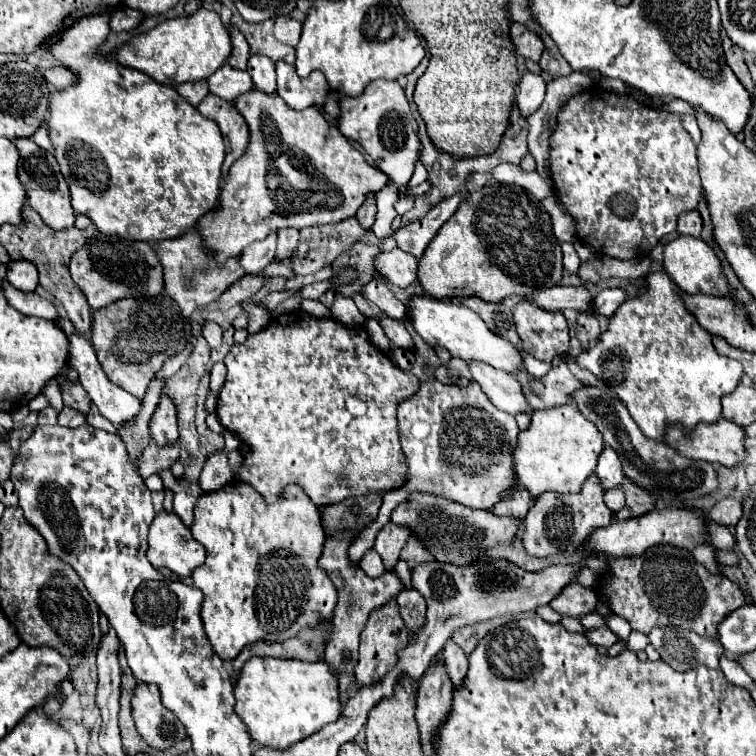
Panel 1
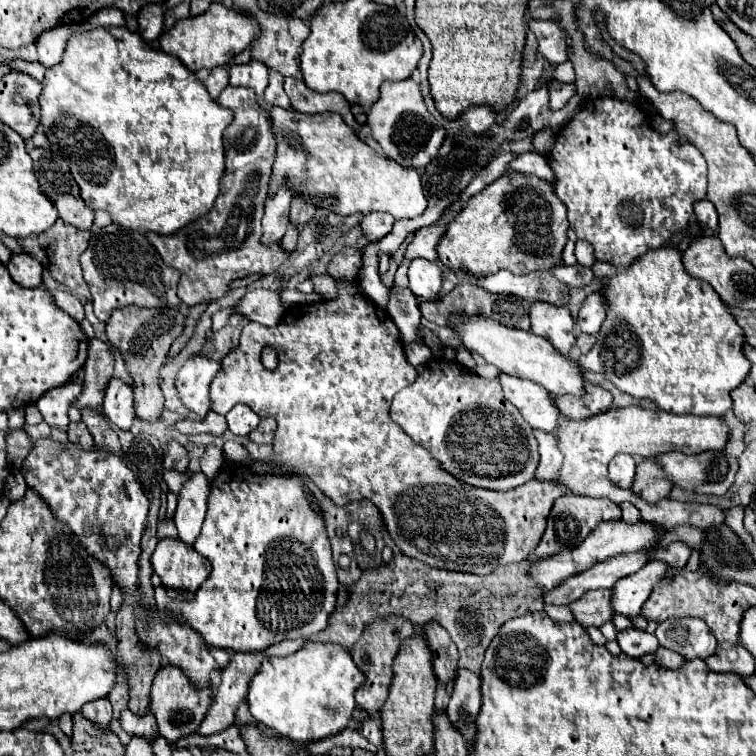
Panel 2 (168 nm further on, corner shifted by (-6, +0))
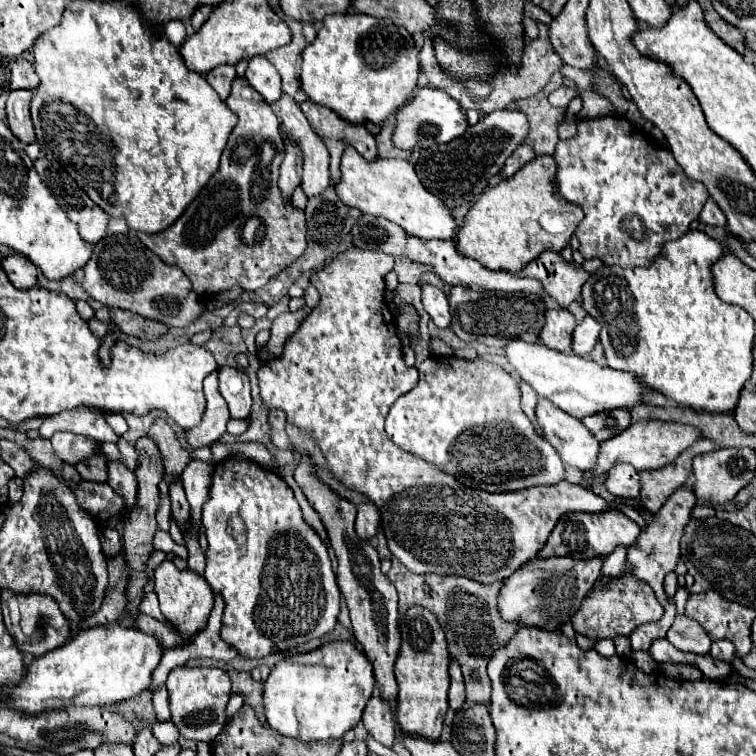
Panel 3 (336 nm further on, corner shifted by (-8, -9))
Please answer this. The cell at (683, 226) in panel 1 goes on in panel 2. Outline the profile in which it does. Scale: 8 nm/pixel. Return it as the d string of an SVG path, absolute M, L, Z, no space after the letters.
M698 201L694 205L694 215L696 215L696 221L700 227L704 229L710 229L714 231L718 227L718 215L716 215L716 209L714 205L710 205L710 201Z

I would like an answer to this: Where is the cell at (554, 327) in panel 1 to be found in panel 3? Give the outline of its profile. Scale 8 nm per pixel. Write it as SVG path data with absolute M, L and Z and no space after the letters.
M566 308L548 310L546 312L546 324L540 332L540 340L552 350L570 352L574 326L576 326L576 320L574 320L570 310L566 310Z

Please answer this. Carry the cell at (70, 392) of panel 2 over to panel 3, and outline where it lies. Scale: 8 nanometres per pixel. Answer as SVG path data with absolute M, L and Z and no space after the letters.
M56 432L52 440L52 446L56 454L66 462L76 466L84 458L90 458L94 454L100 454L100 444L94 438L72 434L72 432Z

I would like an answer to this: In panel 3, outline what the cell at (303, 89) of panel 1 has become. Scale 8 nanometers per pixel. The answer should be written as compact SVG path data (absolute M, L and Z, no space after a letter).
M306 100L302 106L304 116L308 118L310 126L314 132L324 140L328 152L330 152L330 178L332 182L340 182L340 158L346 146L352 146L364 160L372 162L378 158L378 148L376 148L376 138L358 124L348 124L342 118L336 116L336 112L312 104Z

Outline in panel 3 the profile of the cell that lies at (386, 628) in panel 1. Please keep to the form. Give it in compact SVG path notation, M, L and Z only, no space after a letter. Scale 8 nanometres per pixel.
M376 688L376 694L370 698L368 706L364 708L362 722L364 722L366 730L368 730L380 744L392 748L394 738L396 738L394 712L392 712L390 706L380 698L378 688Z

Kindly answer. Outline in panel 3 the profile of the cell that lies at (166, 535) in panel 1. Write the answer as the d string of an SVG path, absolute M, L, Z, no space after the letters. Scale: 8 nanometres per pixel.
M164 560L154 570L154 592L160 600L160 612L164 614L166 620L170 620L172 628L186 642L192 642L192 638L206 628L208 616L214 608L214 592L204 578L192 574L192 570L178 570L170 560Z

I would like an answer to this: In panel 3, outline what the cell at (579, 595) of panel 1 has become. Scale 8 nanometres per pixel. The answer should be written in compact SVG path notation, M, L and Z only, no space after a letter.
M620 576L602 588L590 590L588 598L584 600L584 606L580 606L578 614L572 616L572 626L578 634L584 634L594 640L602 640L602 638L630 636L634 628L646 622L658 622L662 614L664 608L656 600L654 590L646 582L634 576Z

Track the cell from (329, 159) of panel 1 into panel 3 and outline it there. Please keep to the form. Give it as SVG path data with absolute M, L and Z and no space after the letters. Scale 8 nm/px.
M348 148L344 150L340 168L342 168L342 180L340 184L336 184L336 190L340 194L340 200L344 200L344 204L358 208L364 214L388 218L420 238L456 238L458 226L452 216L452 210L422 186L410 162L406 160L364 162L360 154Z

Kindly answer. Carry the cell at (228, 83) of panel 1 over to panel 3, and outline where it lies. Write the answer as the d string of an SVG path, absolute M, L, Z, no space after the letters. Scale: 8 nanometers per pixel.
M252 56L246 70L246 80L252 84L254 90L258 90L268 104L276 102L282 94L280 88L280 74L274 68L274 64L264 56Z

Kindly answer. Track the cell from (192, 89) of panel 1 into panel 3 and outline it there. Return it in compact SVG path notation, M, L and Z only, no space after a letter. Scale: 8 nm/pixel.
M216 66L216 68L212 68L212 70L206 74L206 80L216 88L216 92L218 92L218 96L220 96L222 100L228 98L228 94L230 94L230 84L232 84L234 78L236 78L234 66Z

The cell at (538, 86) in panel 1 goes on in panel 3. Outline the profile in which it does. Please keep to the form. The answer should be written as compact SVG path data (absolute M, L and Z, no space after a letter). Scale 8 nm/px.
M496 110L480 118L478 124L470 126L460 138L438 144L434 148L418 150L418 160L414 164L416 174L428 192L436 194L450 208L458 208L464 202L476 202L478 194L490 184L488 178L498 174L504 162L510 158L514 148L518 148L528 134L528 120L518 110Z

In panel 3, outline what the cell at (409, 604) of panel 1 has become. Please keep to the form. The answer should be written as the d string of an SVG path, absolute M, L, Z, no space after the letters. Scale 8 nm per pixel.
M454 660L450 664L450 692L448 692L448 698L450 698L450 708L452 710L460 710L464 706L464 702L466 702L464 678L462 678L460 666L456 666Z

